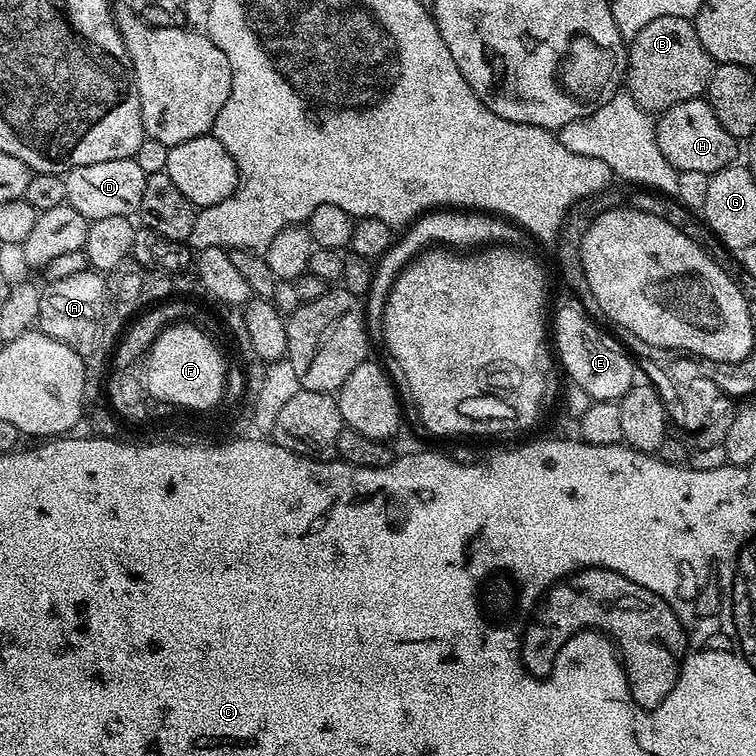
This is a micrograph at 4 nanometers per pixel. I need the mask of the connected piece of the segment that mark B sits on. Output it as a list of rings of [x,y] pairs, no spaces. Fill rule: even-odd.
[[[659,16],[654,22],[646,22],[642,30],[627,45],[628,70],[626,73],[626,91],[629,96],[642,106],[649,114],[659,114],[678,102],[694,100],[705,95],[708,79],[714,67],[714,61],[710,54],[698,42],[696,25],[686,16]]]

